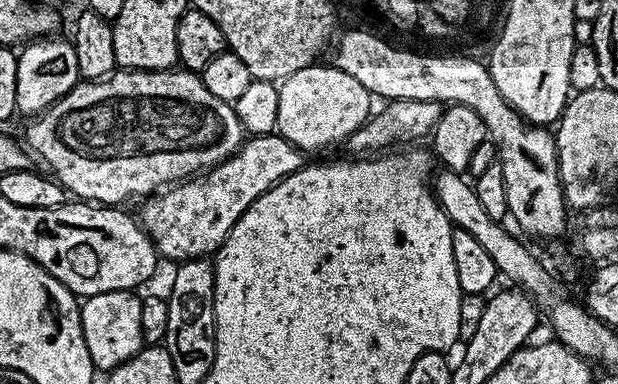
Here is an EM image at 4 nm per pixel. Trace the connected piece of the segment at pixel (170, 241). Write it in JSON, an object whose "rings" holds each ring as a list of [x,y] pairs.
{"rings":[[[279,134],[267,136],[249,135],[233,156],[226,158],[221,164],[214,165],[203,174],[197,174],[151,198],[143,201],[144,209],[138,212],[138,219],[144,225],[144,231],[156,243],[157,253],[171,262],[183,262],[197,258],[208,258],[220,251],[224,239],[230,234],[234,222],[257,200],[266,190],[270,190],[282,178],[294,174],[305,167],[306,156],[299,148],[291,144],[286,137]]]}

